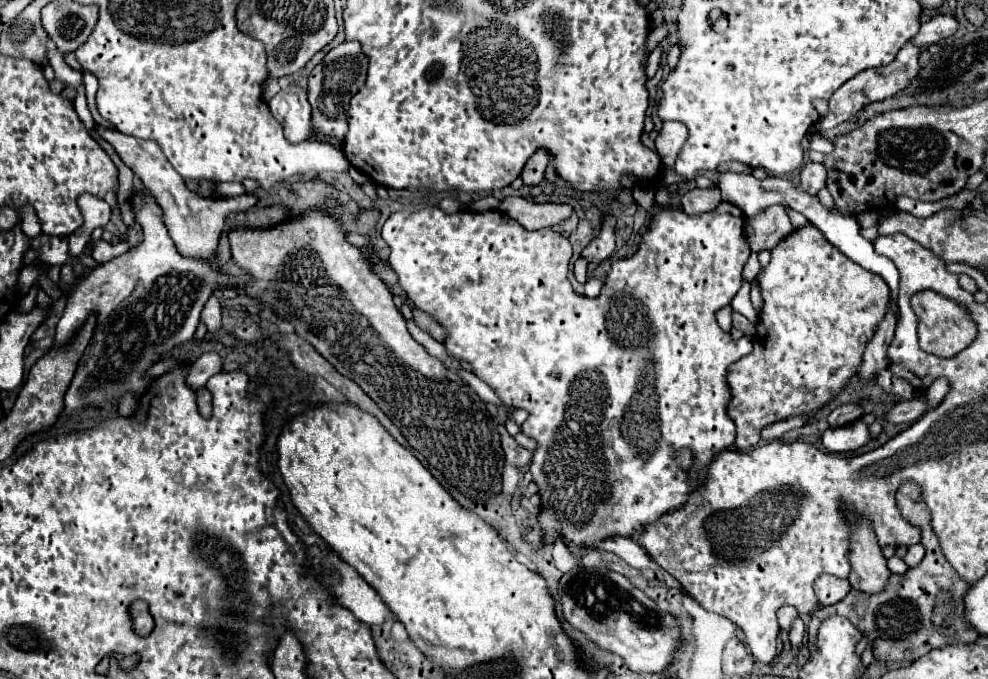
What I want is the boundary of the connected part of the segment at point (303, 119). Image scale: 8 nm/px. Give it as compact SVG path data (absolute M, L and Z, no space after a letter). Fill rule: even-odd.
M288 86L286 90L280 90L270 102L268 102L274 118L278 118L286 132L292 134L292 144L304 142L312 132L312 120L310 120L310 104L306 98L306 92L300 86Z

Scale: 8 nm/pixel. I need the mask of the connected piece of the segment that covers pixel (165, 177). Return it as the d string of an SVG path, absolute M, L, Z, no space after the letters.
M100 124L96 128L98 128L98 134L102 134L102 138L114 146L114 150L124 160L124 164L132 168L132 172L142 180L144 188L148 192L152 192L156 202L162 206L164 222L168 226L170 238L174 240L178 252L182 256L216 262L218 260L216 250L218 250L220 234L226 226L226 218L230 214L250 210L257 203L257 197L252 194L244 194L244 196L236 196L236 198L202 198L186 188L182 176L178 176L178 172L170 166L170 162L166 162L166 156L162 154L162 150L156 142L136 140L134 136L126 136L118 130L108 130Z

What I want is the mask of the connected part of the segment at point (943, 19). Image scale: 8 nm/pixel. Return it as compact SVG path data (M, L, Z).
M934 16L930 22L924 22L920 32L914 36L914 44L916 46L924 46L924 44L934 44L940 42L942 38L952 36L958 30L958 20L954 16Z

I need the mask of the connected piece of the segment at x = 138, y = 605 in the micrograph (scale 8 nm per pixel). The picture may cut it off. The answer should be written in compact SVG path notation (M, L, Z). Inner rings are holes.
M136 600L130 606L130 618L132 618L132 626L134 632L138 636L148 636L154 630L154 618L148 612L148 606L144 600Z

